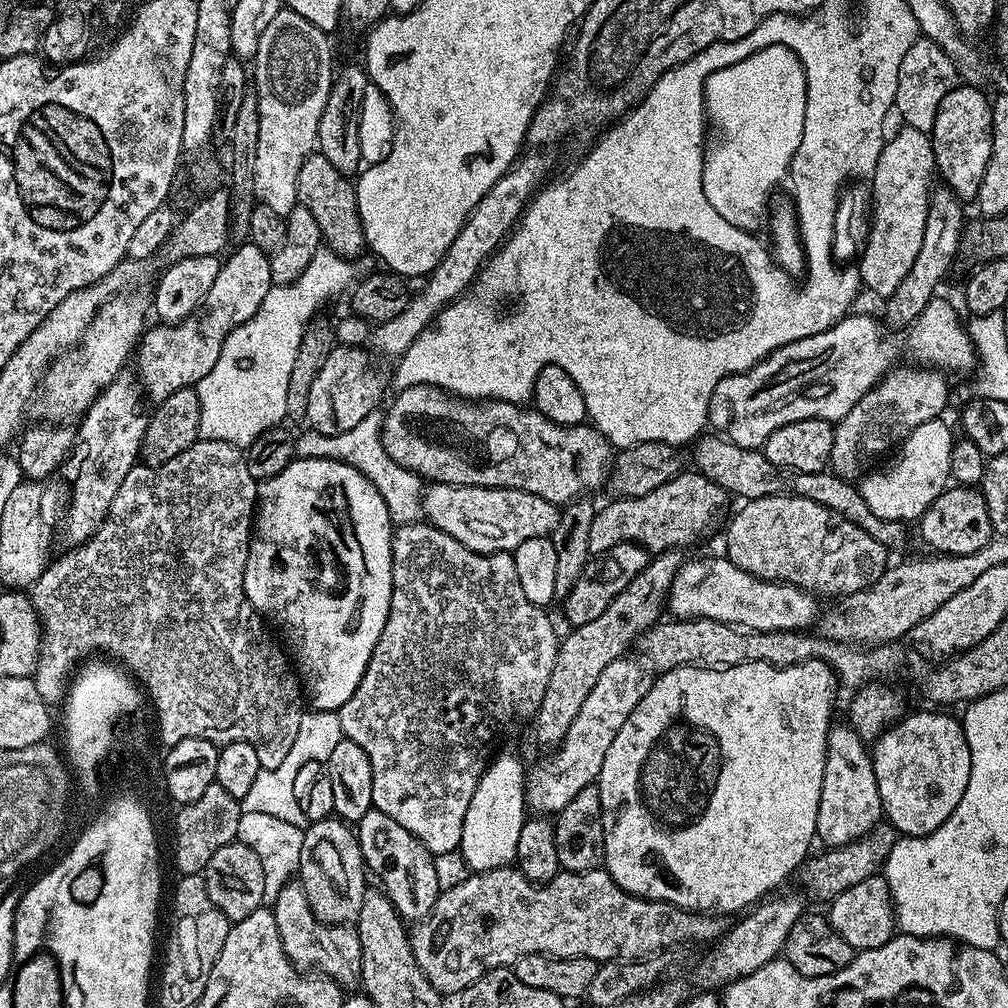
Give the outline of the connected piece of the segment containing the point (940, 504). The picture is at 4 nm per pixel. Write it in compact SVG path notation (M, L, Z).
M949 486L918 521L920 536L933 553L950 556L974 554L994 538L988 503L983 491L972 486Z

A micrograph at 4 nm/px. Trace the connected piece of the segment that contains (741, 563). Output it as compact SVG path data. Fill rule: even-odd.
M785 494L767 496L743 501L741 508L732 516L728 524L728 552L726 558L734 562L746 574L754 574L763 580L781 580L784 584L793 584L804 588L817 597L832 596L843 598L866 590L882 578L884 569L889 567L889 549L879 544L866 530L851 524L826 506L818 506L810 498Z

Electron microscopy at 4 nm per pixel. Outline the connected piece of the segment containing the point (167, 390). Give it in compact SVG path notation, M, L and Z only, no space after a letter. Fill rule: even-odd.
M251 242L241 243L237 248L240 249L228 261L221 263L214 286L210 286L203 304L192 315L175 326L149 327L141 335L134 352L134 372L145 397L153 405L170 398L174 390L191 388L206 378L214 370L214 362L218 362L228 335L258 314L262 298L272 289L269 253Z

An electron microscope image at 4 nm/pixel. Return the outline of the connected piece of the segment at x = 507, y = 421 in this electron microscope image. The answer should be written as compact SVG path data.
M430 384L405 388L401 396L383 413L382 446L407 471L416 472L433 484L461 484L483 488L513 488L546 498L557 506L579 500L609 483L614 463L614 449L591 423L555 424L535 407L511 404L505 400L473 402L453 398Z

